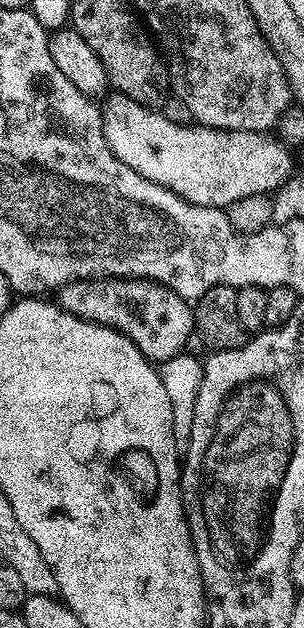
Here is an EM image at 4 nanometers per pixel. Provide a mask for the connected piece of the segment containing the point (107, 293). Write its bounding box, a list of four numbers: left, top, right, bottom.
[59,279,195,362]

